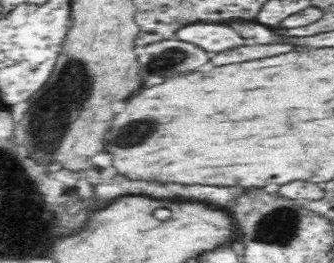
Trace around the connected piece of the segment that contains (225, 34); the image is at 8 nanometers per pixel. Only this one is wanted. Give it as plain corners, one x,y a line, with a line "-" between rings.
199,22
185,25
176,31
174,37
177,37
179,41
193,43
205,51
213,51
213,53
243,45
243,39
225,23

